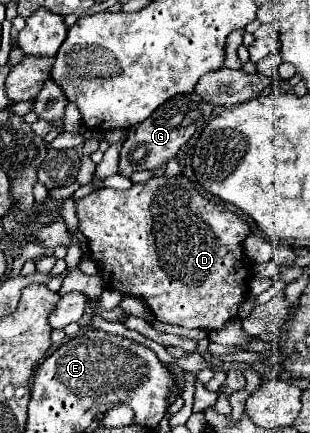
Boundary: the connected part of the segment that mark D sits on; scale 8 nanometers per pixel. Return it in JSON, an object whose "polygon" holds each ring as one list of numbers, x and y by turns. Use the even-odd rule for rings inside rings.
{"polygon":[[179,174,179,176,153,176,151,180,147,180,143,184,133,184,129,190,101,188,101,190,77,200,75,202,75,212,77,212,77,218,79,218,79,232,89,242,91,260,97,264,99,274,105,282,105,288,119,290,125,296,137,296,137,298,145,300,145,304,151,308,153,316,159,322,181,326,181,328,201,328,201,330,207,330,207,332,221,330,229,320,233,320,237,316,239,304,245,300,245,294,249,292,249,278,253,276,253,262,243,252,243,240,251,234,249,224,243,218,239,218,235,212,227,210,223,202,217,202,217,200,205,196,203,192,199,192,199,188,189,178,185,178,183,174]]}

